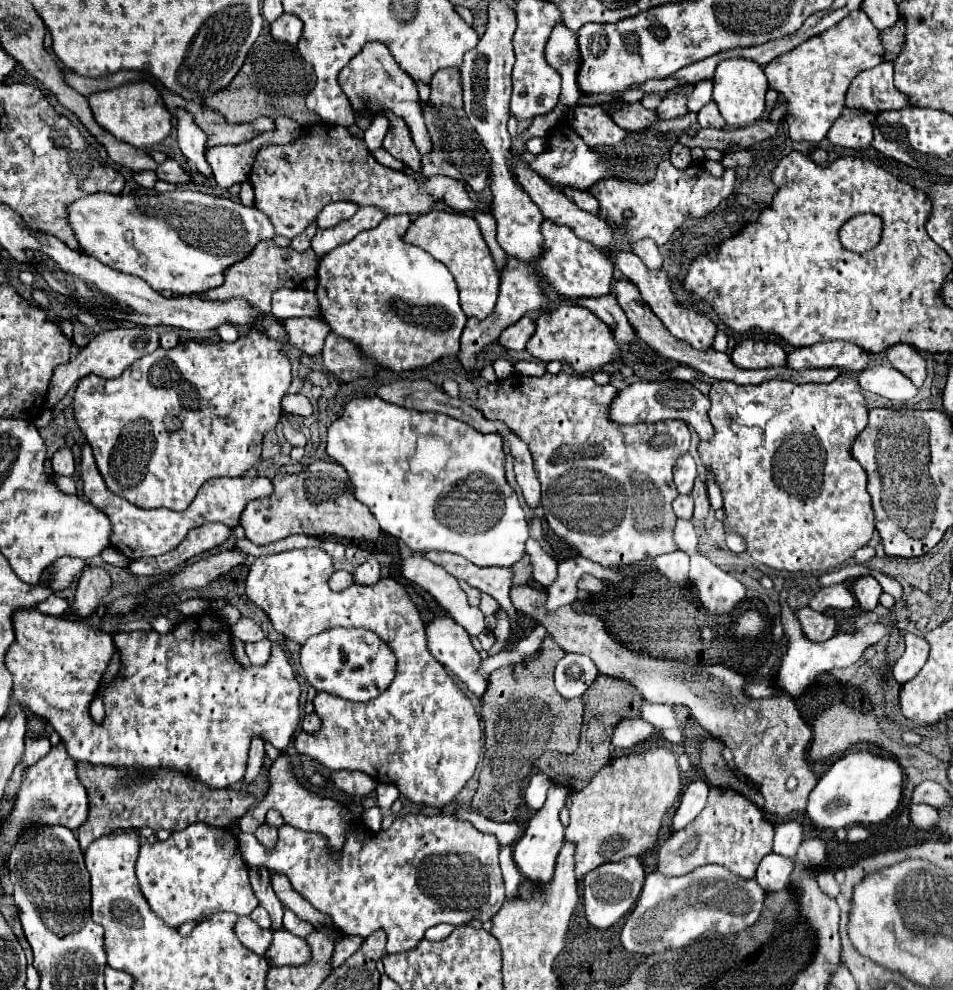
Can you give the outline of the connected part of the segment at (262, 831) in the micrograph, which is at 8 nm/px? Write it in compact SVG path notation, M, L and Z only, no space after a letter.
M266 824L260 826L255 831L254 835L267 851L273 850L275 844L278 841L278 830Z

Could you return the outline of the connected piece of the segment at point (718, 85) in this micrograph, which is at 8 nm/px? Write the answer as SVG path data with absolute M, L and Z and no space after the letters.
M728 59L716 67L714 101L720 109L720 115L724 117L726 125L730 125L730 127L744 127L744 125L752 125L758 119L762 119L762 115L766 111L766 91L768 91L766 75L764 75L762 67L754 61Z

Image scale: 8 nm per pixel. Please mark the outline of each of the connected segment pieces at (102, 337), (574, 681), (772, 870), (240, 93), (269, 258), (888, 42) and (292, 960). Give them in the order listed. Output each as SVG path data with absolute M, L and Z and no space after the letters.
M132 327L132 329L108 329L108 331L102 331L98 333L78 355L74 361L68 361L64 365L58 365L54 375L52 375L52 381L50 381L50 389L48 389L48 397L46 397L46 403L48 407L56 405L66 393L68 389L80 381L84 375L100 375L100 377L118 377L124 369L128 369L134 361L138 361L142 355L148 355L152 351L156 351L160 345L160 337L154 329L150 327Z
M566 653L554 671L556 689L564 699L582 697L590 683L598 677L598 669L586 655Z
M768 853L758 867L756 873L756 881L760 883L760 887L764 887L766 893L770 891L782 891L786 889L790 883L790 875L792 875L792 859L784 859L784 855L776 855L776 853Z
M268 23L264 25L262 33L264 35L260 35L258 41L252 45L252 51L248 53L236 79L224 91L208 97L204 101L204 107L220 111L220 115L224 115L228 123L250 123L252 119L266 115L270 119L290 117L302 127L310 127L318 121L318 115L312 113L304 101L316 85L314 69L300 57L296 47L272 39Z
M260 241L248 257L234 263L224 271L224 283L216 289L208 289L204 293L198 293L204 299L212 301L224 301L232 297L244 297L256 311L270 313L270 297L276 289L282 287L300 287L308 275L314 275L318 267L318 255L312 249L306 249L302 253L292 251L292 247L278 247L274 241Z
M898 21L892 29L888 31L882 31L882 43L884 43L884 49L886 49L886 57L884 59L896 59L902 51L902 45L904 45L904 35L906 35L906 23L904 21Z
M278 927L272 929L272 943L264 957L270 967L302 965L310 959L310 947L302 937L290 933L286 927Z

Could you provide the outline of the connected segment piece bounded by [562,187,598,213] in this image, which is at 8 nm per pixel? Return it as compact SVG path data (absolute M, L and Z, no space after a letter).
M564 187L562 189L564 195L568 195L568 199L572 199L582 211L588 211L588 213L598 213L598 201L588 193L588 191L578 191L578 189L570 189L570 187Z

